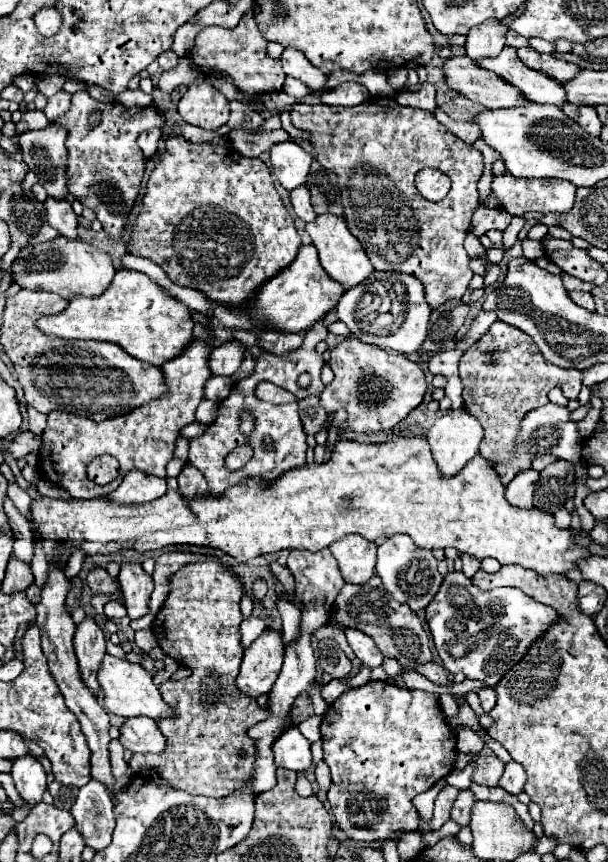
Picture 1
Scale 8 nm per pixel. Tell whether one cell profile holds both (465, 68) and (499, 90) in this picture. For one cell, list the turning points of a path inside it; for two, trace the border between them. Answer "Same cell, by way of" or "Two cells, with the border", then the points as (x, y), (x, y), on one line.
Same cell, by way of (482, 79)

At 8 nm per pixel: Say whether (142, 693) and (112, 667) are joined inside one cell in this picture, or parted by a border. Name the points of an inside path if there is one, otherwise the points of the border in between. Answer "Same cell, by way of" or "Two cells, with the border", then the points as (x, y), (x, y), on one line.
Same cell, by way of (125, 685)

